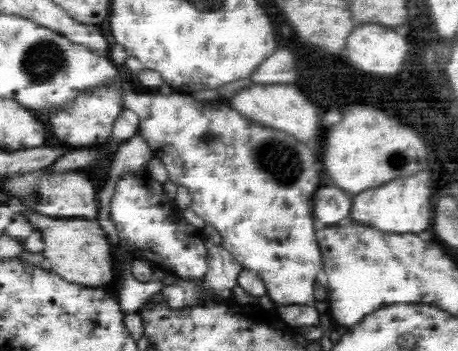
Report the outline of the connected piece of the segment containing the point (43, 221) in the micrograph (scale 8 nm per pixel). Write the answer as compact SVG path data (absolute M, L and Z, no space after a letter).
M20 208L18 210L31 224L34 230L41 231L44 240L43 255L46 257L45 265L59 277L72 284L85 284L87 288L99 288L115 278L115 266L113 266L113 246L109 244L109 239L99 227L98 221L90 220L57 220L50 216L39 215L38 212Z

